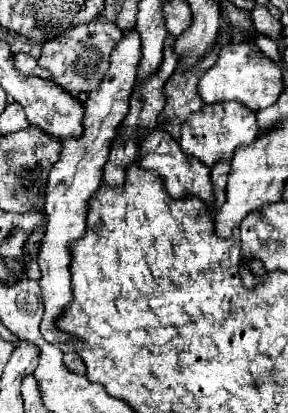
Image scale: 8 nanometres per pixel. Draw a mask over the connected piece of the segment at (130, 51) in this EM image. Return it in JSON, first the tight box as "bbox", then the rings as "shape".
{"bbox":[39,29,141,347],"shape":[[[135,29],[123,31],[123,39],[115,45],[111,59],[109,59],[109,73],[105,73],[101,85],[93,89],[93,93],[85,99],[85,133],[81,137],[67,137],[61,141],[61,155],[59,161],[53,165],[47,177],[45,187],[45,215],[47,215],[47,233],[41,241],[39,249],[39,267],[41,267],[41,291],[43,291],[43,303],[45,303],[45,317],[41,323],[41,333],[45,341],[63,347],[63,343],[71,345],[67,333],[61,333],[55,327],[57,317],[61,315],[61,309],[71,303],[71,273],[69,273],[69,245],[71,241],[85,235],[85,215],[87,205],[93,193],[97,191],[97,185],[101,183],[101,169],[107,163],[113,137],[117,135],[117,129],[121,121],[125,119],[125,113],[129,111],[129,97],[137,79],[137,65],[141,61],[141,37]]]}

